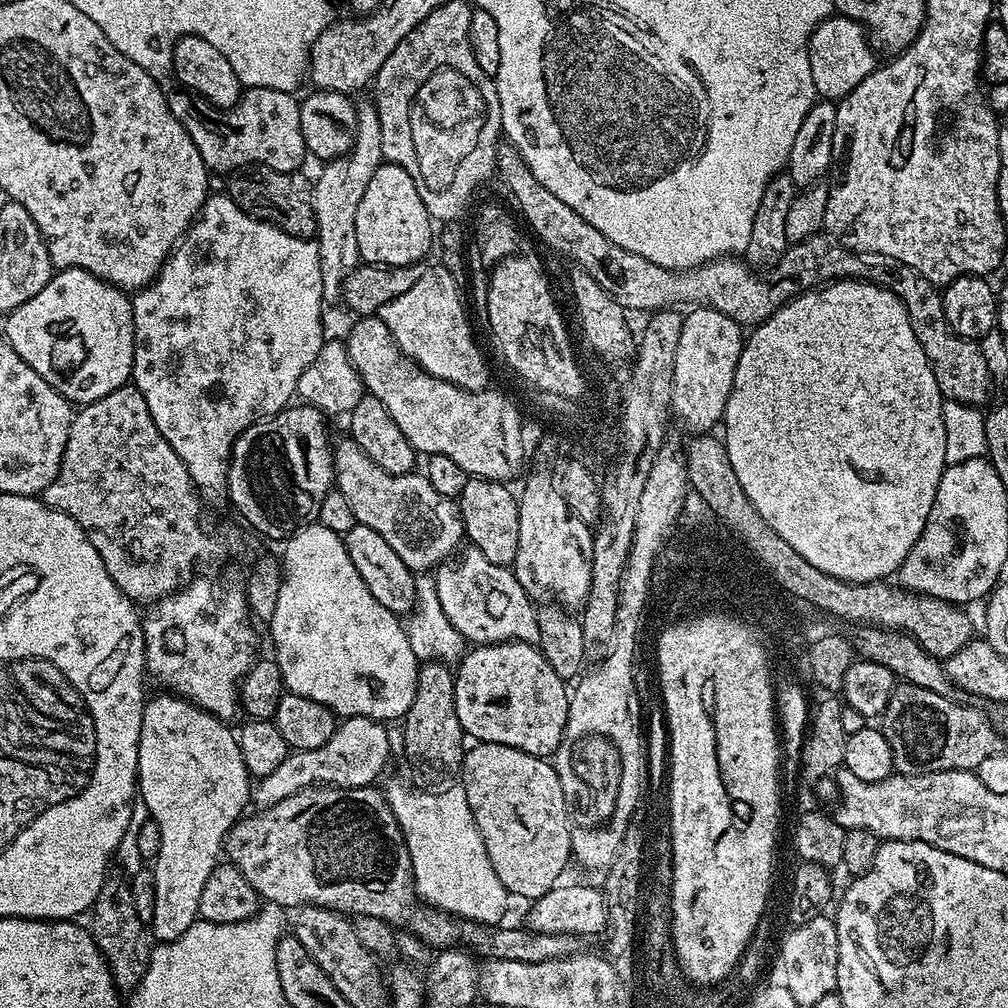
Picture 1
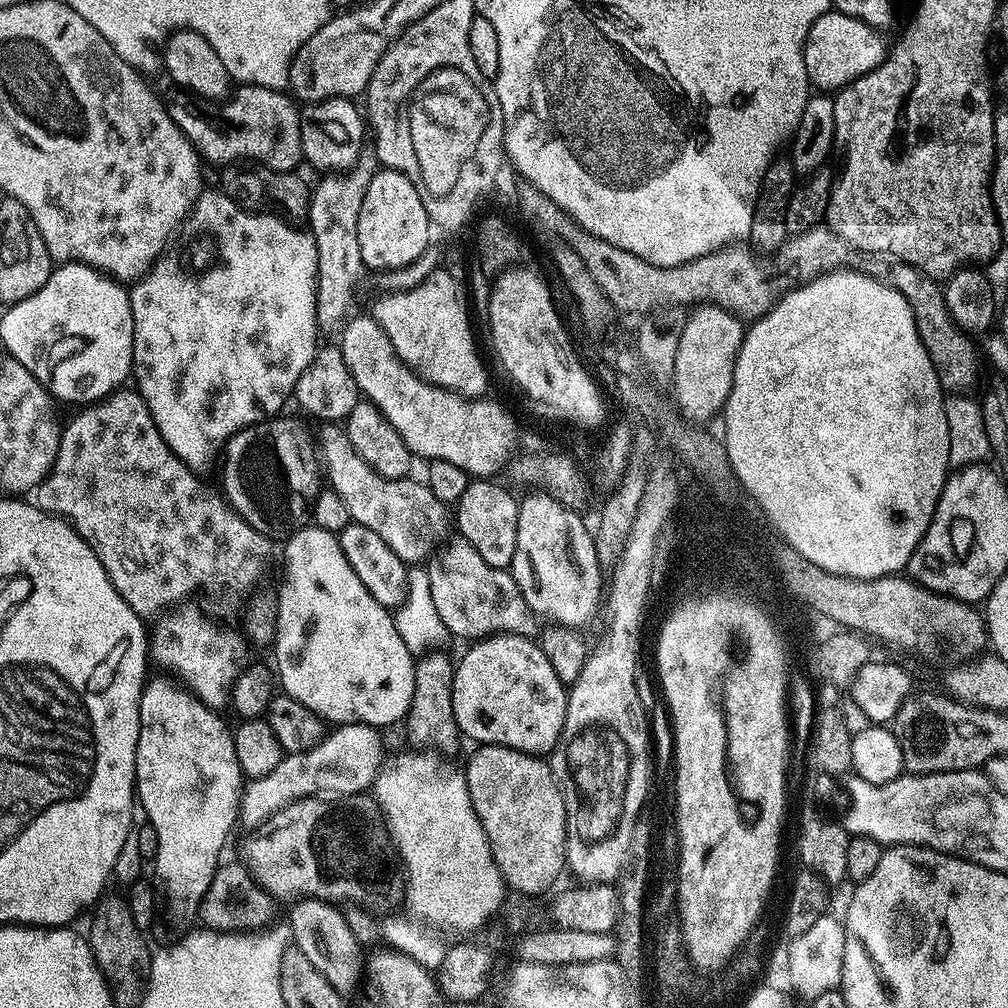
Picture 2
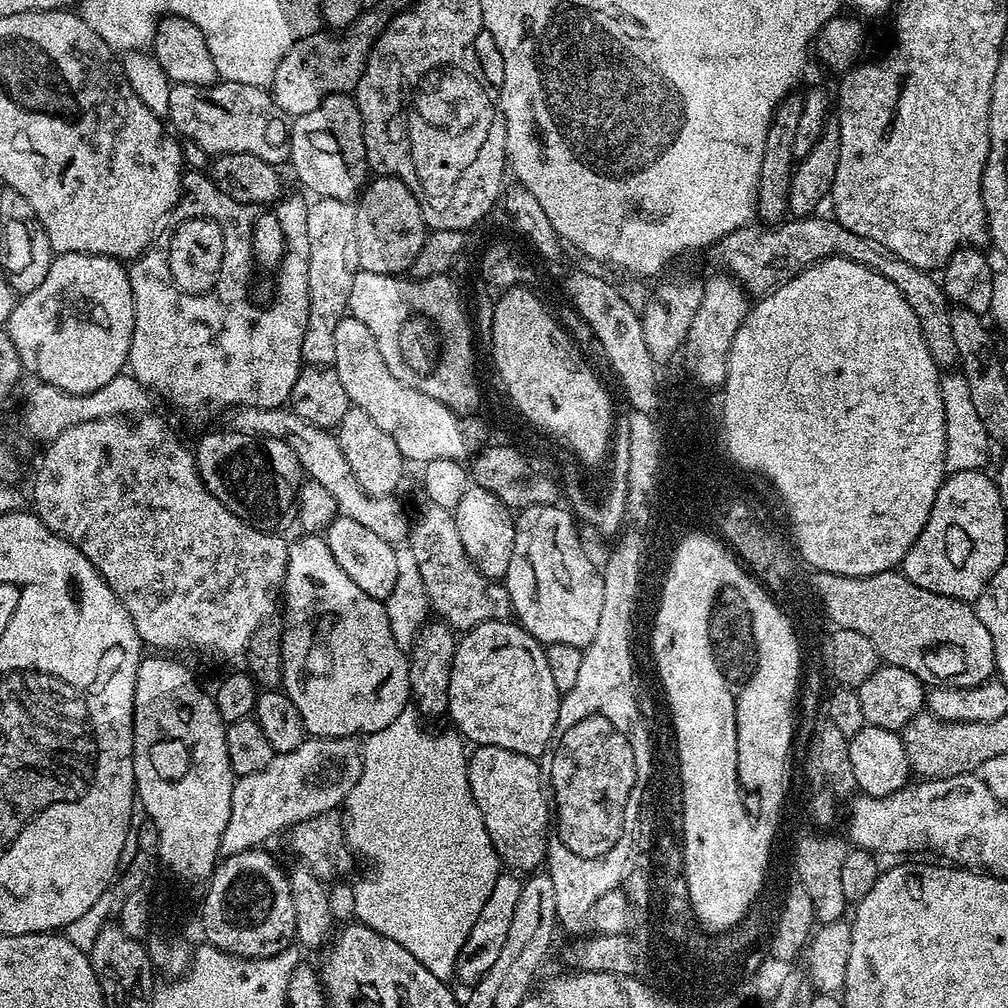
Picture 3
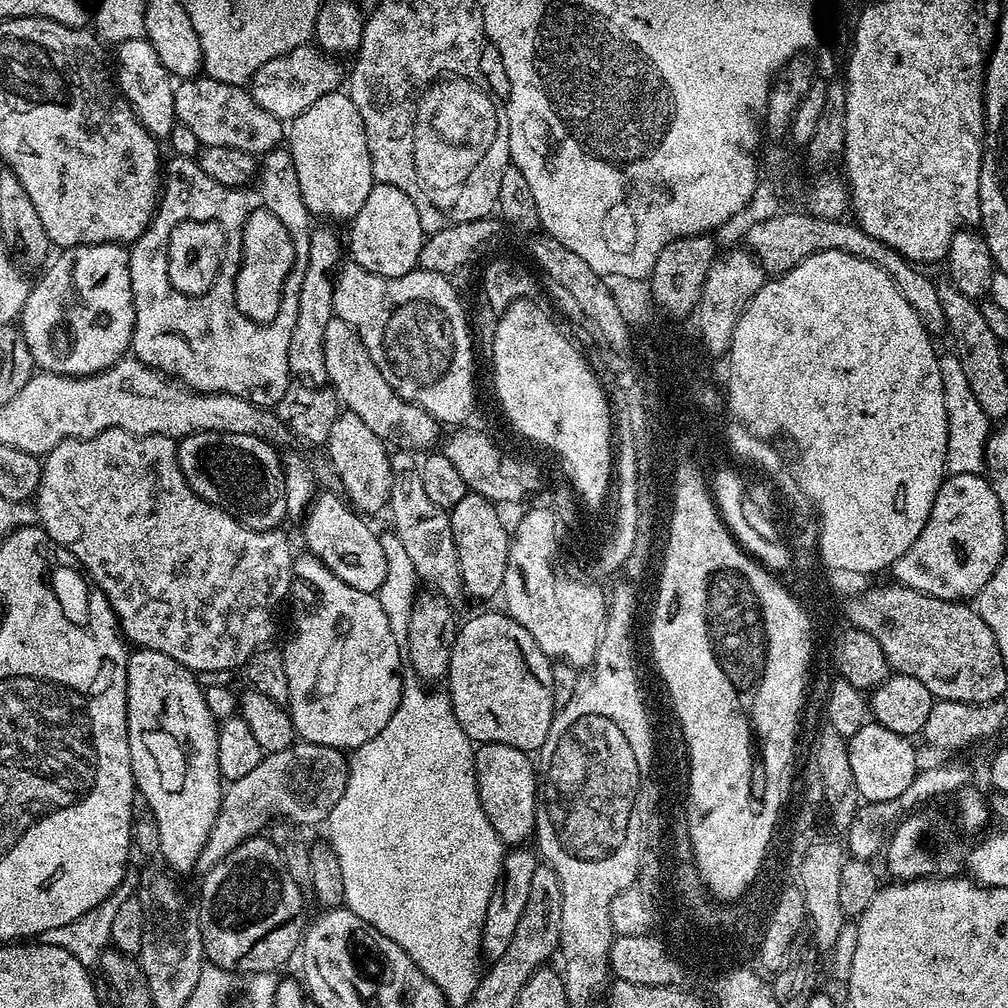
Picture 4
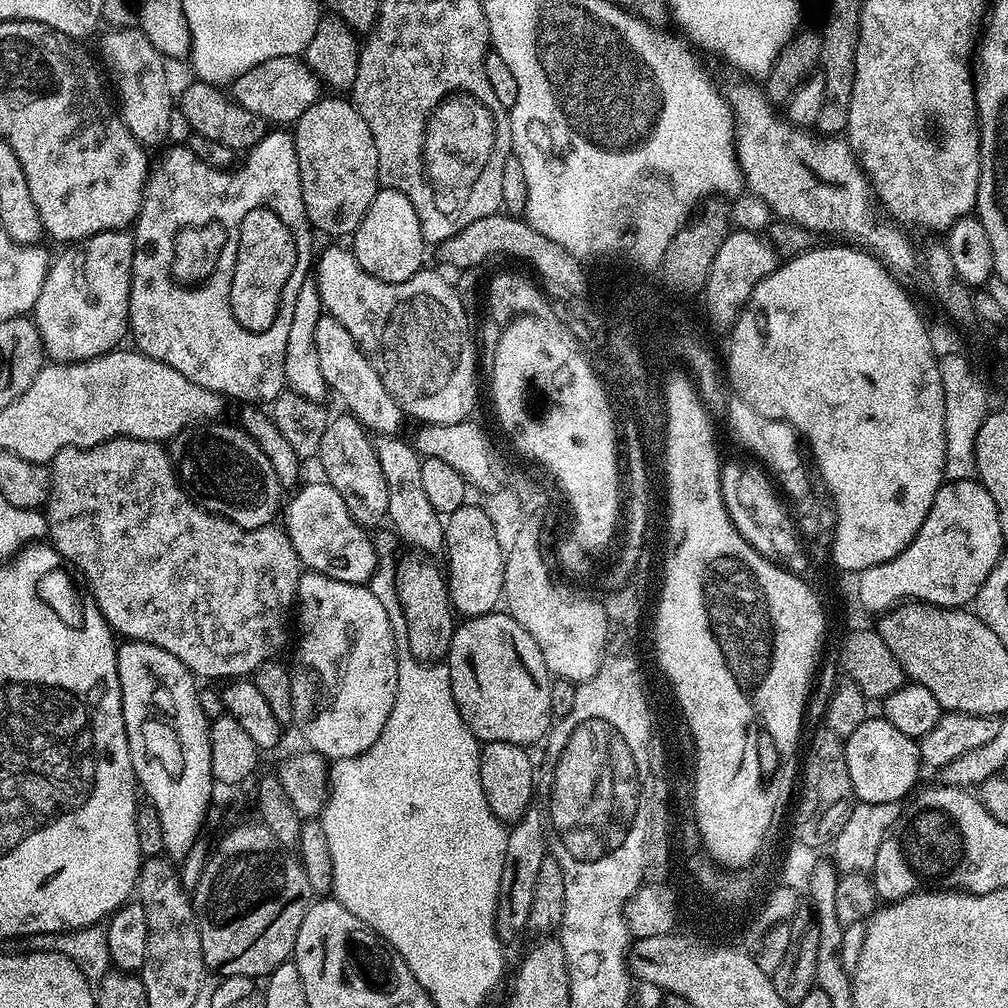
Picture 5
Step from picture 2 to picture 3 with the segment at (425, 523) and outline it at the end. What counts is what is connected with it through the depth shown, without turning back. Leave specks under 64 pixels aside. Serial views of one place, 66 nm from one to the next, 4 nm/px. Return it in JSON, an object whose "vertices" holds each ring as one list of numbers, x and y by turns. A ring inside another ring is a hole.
{"vertices":[[246,406,231,409,227,416,227,427,233,432,284,440,286,446,294,450,303,475,309,480,318,482,334,497,339,515,354,518,354,522,374,530,378,538,386,538,386,542,394,546,403,545,409,539,410,516,408,518,404,513,403,506,396,501,397,497,366,494,366,490,358,486,358,478,354,478,354,470,350,470,350,462,346,462,346,456,342,454,342,446,329,429,319,428,317,424,306,422,288,406,278,408]]}

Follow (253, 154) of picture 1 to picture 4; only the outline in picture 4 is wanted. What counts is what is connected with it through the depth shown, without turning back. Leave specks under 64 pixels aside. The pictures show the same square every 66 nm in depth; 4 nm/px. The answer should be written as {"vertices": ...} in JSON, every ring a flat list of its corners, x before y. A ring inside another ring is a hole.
{"vertices":[[207,74,180,80,175,85,174,110,177,121,185,124,189,134,204,148,230,146,243,152,267,154,281,147,286,136,285,121,270,114,270,110,262,110,247,87,218,82]]}

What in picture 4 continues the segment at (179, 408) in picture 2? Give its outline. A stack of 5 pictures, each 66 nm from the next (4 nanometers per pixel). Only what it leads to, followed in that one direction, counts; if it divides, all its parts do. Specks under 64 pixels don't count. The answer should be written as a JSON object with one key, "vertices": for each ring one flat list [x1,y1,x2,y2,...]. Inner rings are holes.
{"vertices":[[281,146,267,153,259,165,258,174,259,179,247,188,227,188,222,186,222,182,214,182,210,174,203,172,193,157,191,160,188,156,176,156,169,164,167,161,163,165,162,191,158,197,156,214,149,222,148,230,136,239,128,253,130,286,134,298,134,330,130,352,146,366,157,368,164,375,179,380,185,388,191,388,193,392,225,392,235,396,247,396,260,408,275,409,293,379,290,370,290,340,294,334,294,324,298,322,298,300,304,270,310,262,310,238,314,231,314,220,302,198,298,174,294,170,294,162,287,147],[256,208,269,208,278,212,296,244,294,269,285,279,281,309,278,310,278,316,268,324,255,324,250,318,244,317,235,304,235,278,239,272,243,250,243,226,247,222,247,216],[214,220,222,220,222,226,226,226,226,230,220,232,222,242,214,254,216,264,210,264,214,266,214,284,208,292,186,294,190,280,166,280,166,264,170,264,170,254,174,254,172,236,182,226,202,224,202,228,208,228]]}

